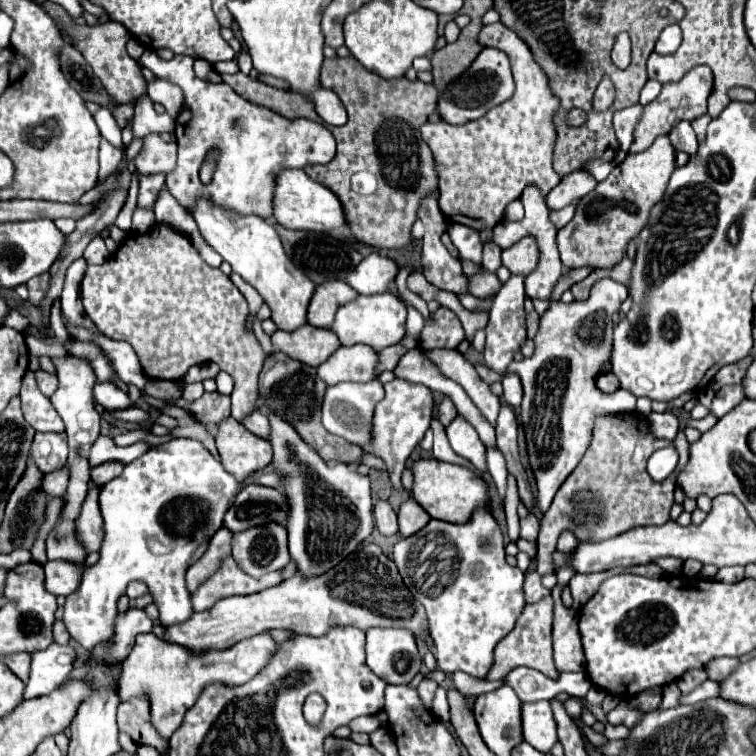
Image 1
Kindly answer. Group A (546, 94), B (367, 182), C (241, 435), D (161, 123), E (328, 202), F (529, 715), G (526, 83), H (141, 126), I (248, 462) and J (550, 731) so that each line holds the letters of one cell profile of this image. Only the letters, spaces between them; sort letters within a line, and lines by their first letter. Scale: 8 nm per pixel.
A G
B
C I
D H
E
F J

